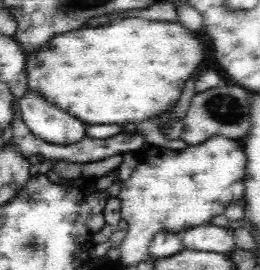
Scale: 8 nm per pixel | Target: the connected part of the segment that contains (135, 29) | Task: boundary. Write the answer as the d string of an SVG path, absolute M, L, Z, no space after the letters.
M128 16L120 22L56 35L26 55L26 85L28 90L37 90L47 101L66 108L72 116L89 124L136 124L142 120L158 118L170 112L188 78L194 78L208 62L208 46L200 34L186 30L178 22L142 20Z

